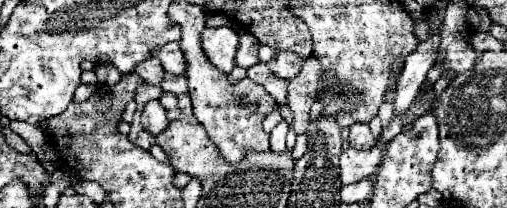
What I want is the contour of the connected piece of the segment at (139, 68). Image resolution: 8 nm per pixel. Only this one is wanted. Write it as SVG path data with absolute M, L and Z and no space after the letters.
M152 56L150 60L144 60L142 64L136 64L136 68L132 70L134 74L138 74L140 80L144 80L146 84L160 84L164 70L160 68L160 62Z

